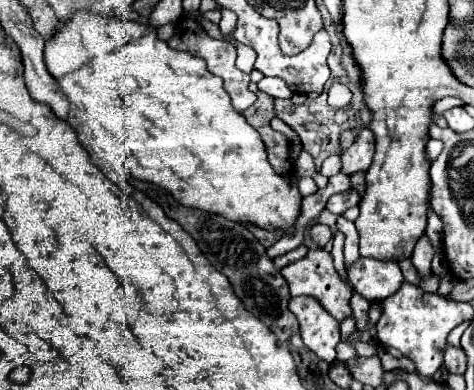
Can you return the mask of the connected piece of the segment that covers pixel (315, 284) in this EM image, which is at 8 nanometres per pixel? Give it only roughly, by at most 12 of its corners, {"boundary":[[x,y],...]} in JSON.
{"boundary":[[309,250],[281,274],[289,292],[313,296],[337,322],[353,290],[327,250]]}

